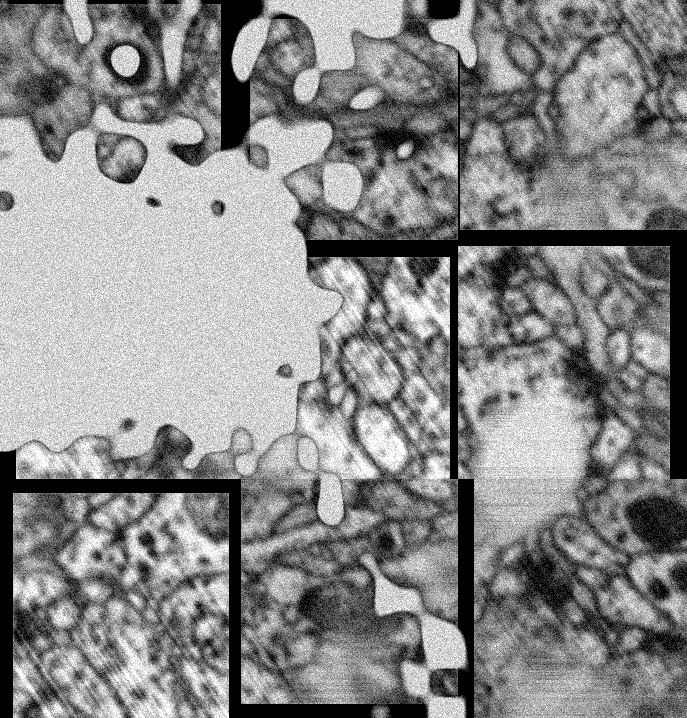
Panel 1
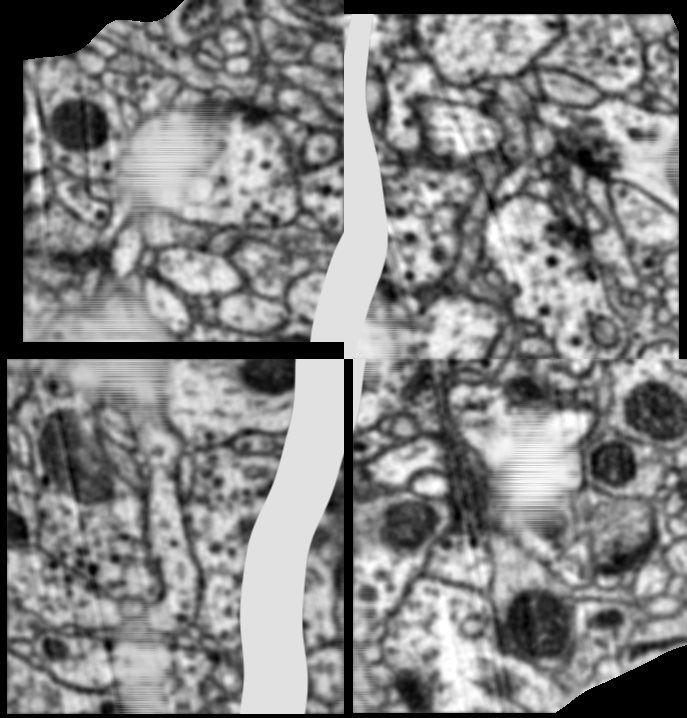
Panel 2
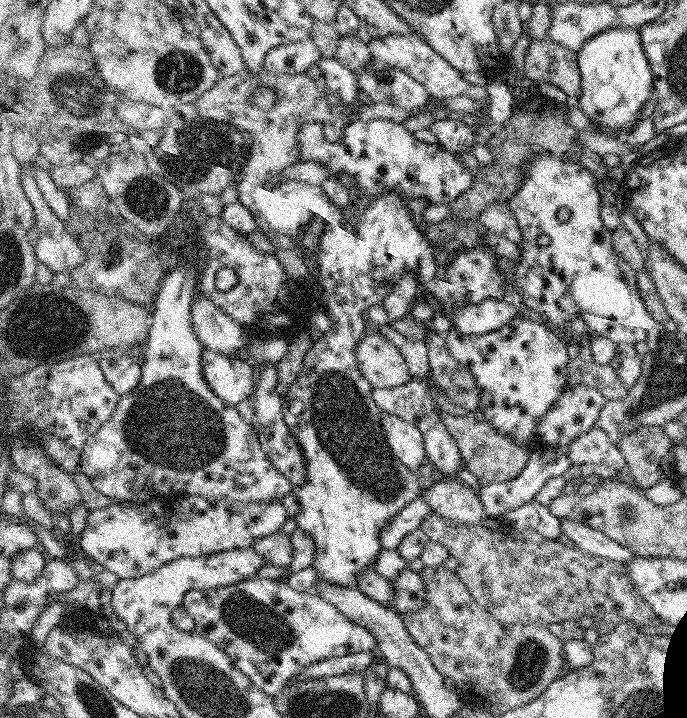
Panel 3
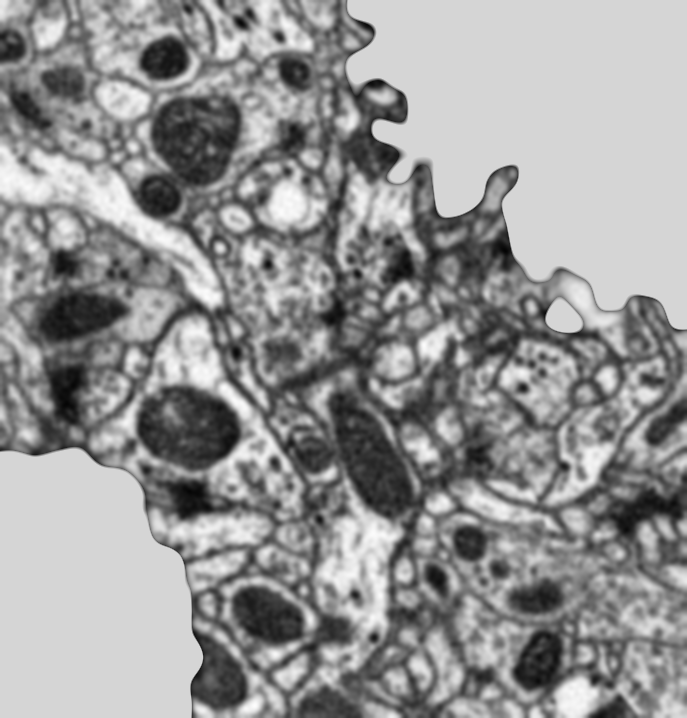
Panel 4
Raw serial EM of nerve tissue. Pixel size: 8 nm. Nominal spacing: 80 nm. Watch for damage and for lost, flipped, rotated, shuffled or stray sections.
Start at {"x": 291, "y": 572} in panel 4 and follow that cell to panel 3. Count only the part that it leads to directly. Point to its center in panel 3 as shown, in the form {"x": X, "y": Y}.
{"x": 274, "y": 547}

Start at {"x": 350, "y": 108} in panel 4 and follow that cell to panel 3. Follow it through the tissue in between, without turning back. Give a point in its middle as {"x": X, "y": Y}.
{"x": 340, "y": 81}

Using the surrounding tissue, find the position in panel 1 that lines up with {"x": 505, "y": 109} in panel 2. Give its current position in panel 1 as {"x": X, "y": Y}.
{"x": 530, "y": 110}

